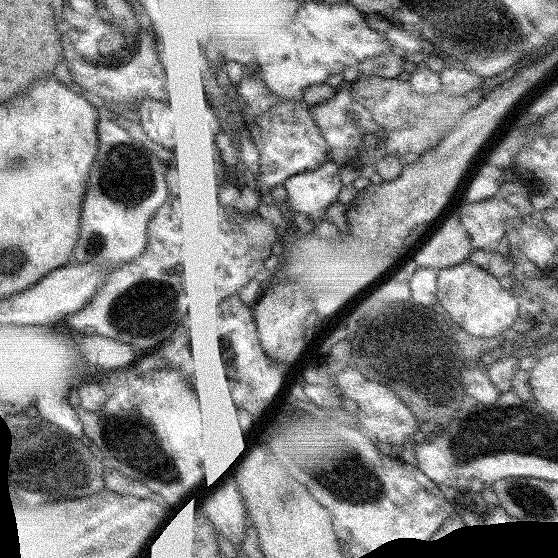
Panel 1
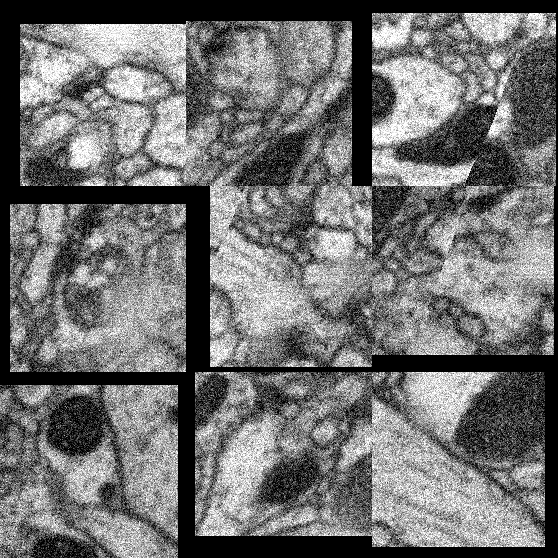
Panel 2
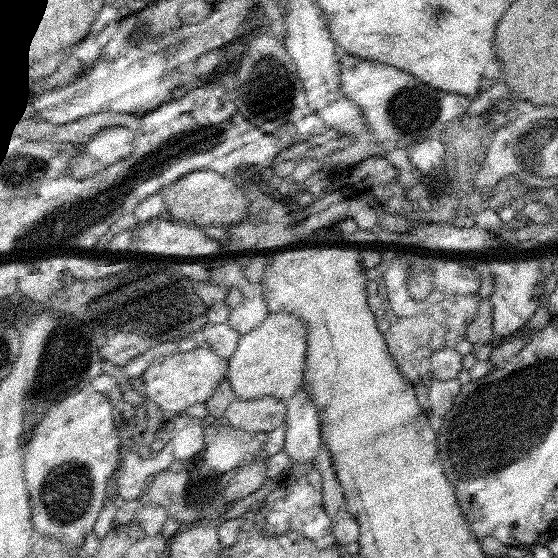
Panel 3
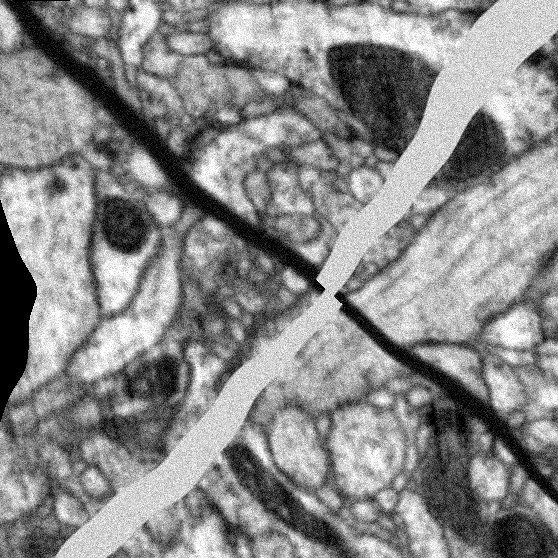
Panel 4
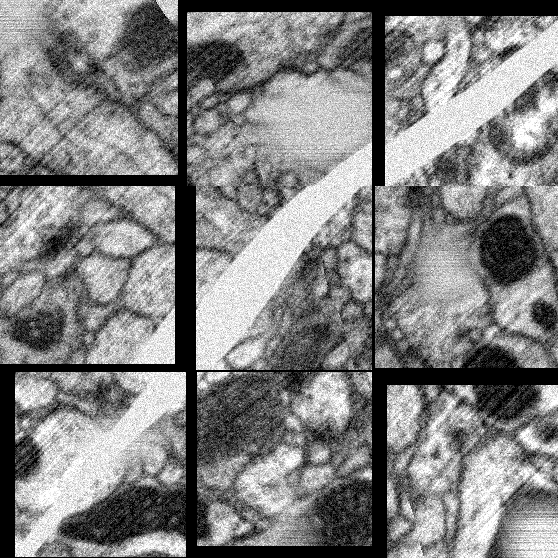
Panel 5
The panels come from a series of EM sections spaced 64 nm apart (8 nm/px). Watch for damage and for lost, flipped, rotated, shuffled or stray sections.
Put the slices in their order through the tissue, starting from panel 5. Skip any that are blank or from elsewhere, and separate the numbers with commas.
5, 1, 2, 3, 4

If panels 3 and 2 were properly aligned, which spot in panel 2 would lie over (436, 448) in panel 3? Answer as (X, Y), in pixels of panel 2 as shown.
(476, 470)

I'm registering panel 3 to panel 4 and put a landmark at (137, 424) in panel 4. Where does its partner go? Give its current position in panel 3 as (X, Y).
(235, 66)

